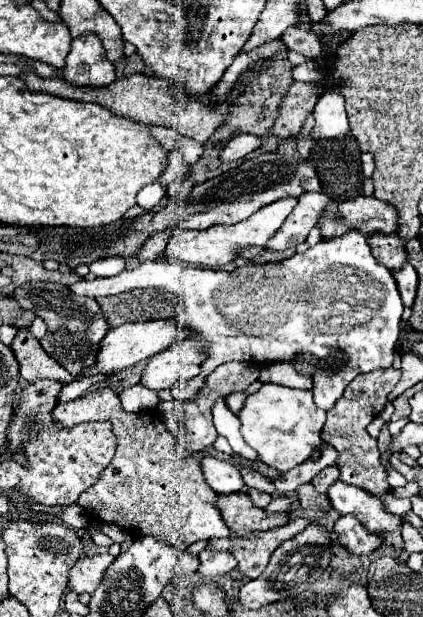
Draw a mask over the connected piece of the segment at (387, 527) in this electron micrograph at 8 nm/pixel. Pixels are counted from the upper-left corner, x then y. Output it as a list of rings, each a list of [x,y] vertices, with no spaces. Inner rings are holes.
[[[335,481],[329,487],[327,495],[337,513],[357,515],[357,519],[367,527],[367,531],[377,533],[385,545],[403,549],[405,541],[401,537],[401,517],[387,513],[377,497],[369,495],[365,489],[347,485],[343,481]]]

